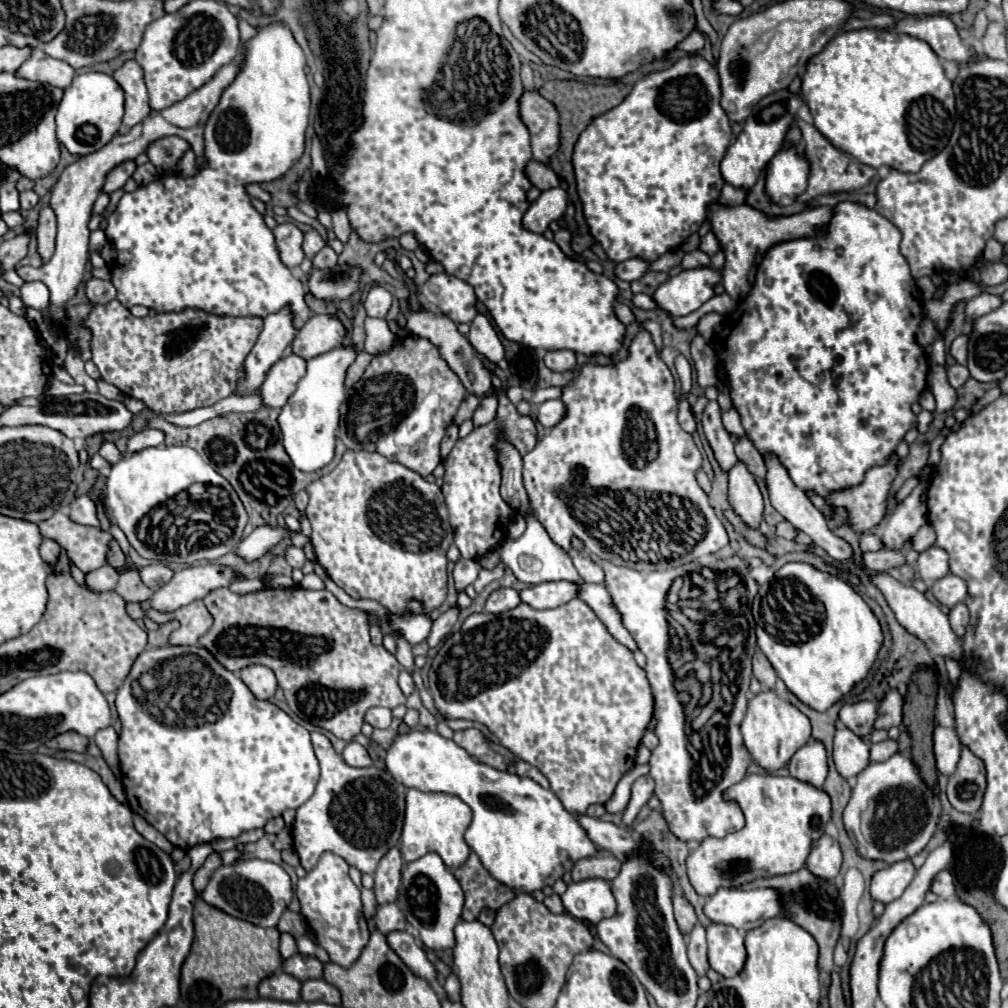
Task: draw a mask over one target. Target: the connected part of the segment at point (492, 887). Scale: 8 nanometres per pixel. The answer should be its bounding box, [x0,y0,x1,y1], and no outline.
[452,852,516,922]

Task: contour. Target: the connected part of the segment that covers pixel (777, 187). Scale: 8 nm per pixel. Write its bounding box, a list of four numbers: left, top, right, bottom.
[766,150,808,202]

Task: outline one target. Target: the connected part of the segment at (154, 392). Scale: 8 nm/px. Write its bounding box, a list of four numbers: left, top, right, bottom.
[80,300,262,414]

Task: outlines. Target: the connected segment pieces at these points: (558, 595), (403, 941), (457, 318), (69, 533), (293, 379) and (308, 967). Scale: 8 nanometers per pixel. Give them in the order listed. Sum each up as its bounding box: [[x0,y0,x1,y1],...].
[[520,582,576,610],[388,932,436,980],[422,272,476,322],[40,510,112,574],[260,354,306,408],[284,954,324,982]]

